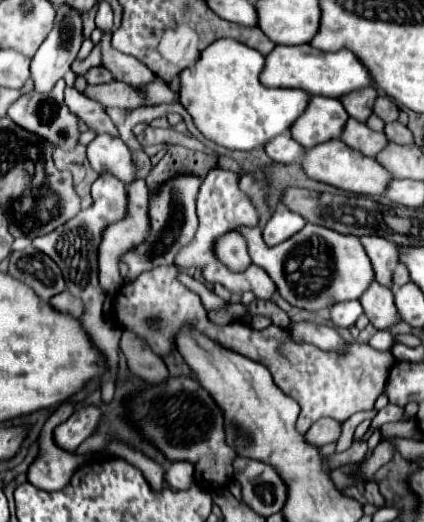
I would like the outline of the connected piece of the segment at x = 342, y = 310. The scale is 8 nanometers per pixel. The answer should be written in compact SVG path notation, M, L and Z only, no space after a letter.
M353 300L353 302L339 302L339 304L331 306L331 320L339 328L353 326L361 314L365 314L365 312L361 308L361 302L357 302L357 300Z

